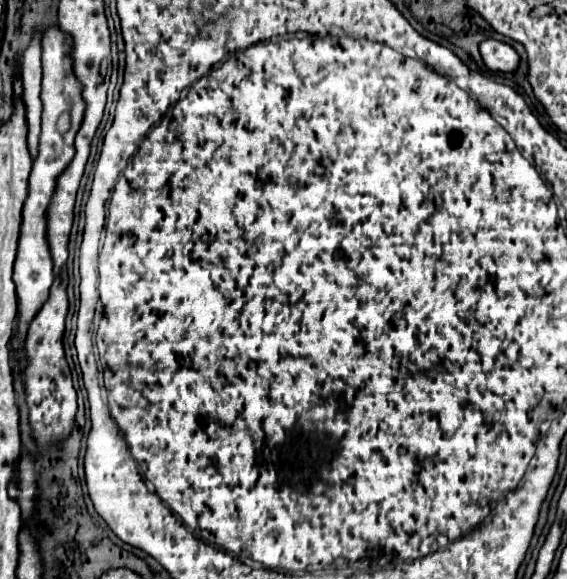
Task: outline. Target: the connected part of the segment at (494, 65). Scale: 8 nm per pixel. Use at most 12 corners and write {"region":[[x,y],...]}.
{"region":[[482,41],[480,53],[492,71],[514,71],[520,55],[508,43]]}

